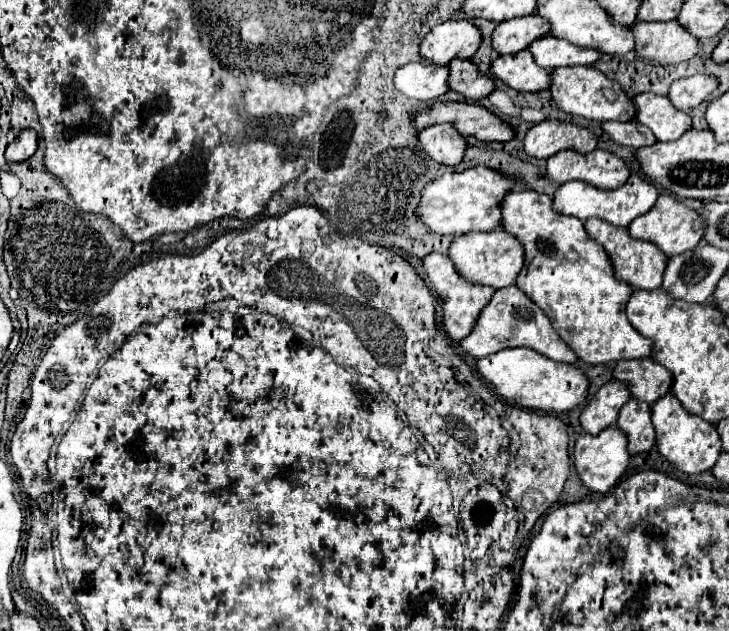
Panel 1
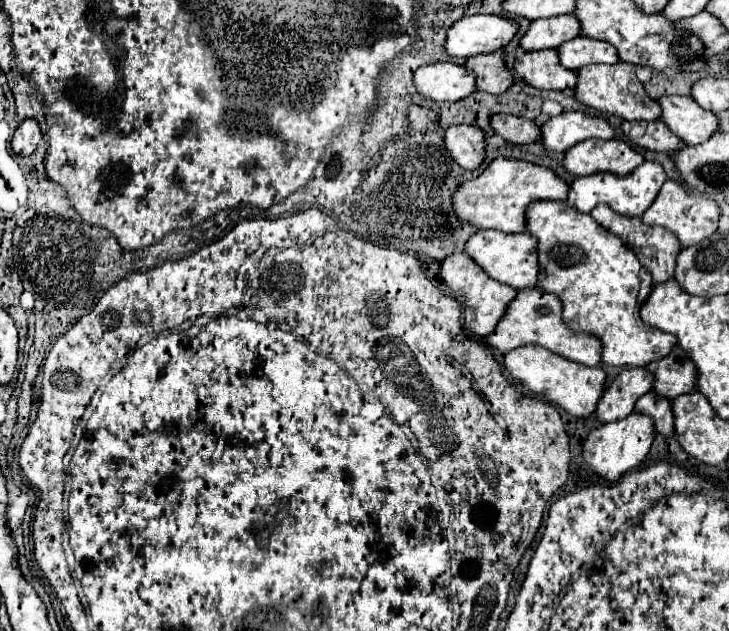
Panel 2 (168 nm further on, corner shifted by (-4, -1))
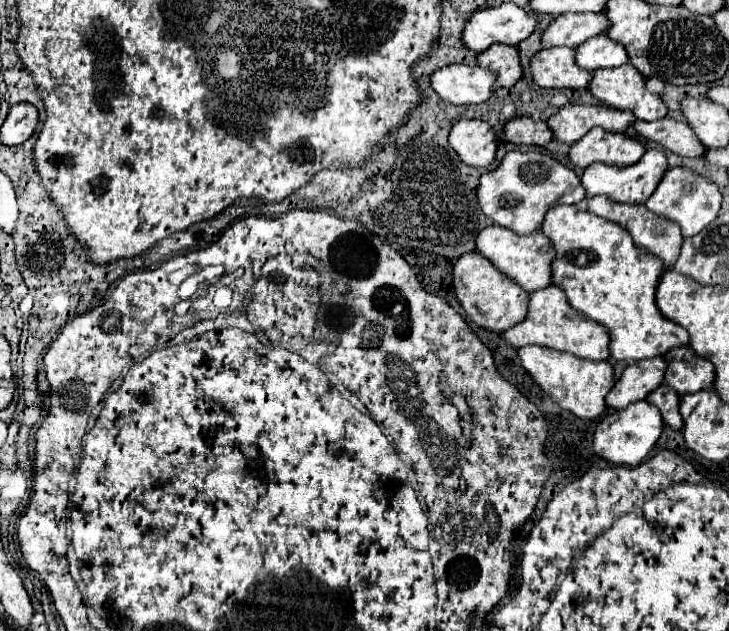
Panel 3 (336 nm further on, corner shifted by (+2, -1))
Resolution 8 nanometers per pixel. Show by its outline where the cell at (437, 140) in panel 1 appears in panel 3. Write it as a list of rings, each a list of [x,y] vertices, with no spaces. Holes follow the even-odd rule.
[[[462,119],[450,131],[450,145],[460,159],[472,167],[488,167],[494,161],[500,143],[502,139],[492,125],[476,119]]]

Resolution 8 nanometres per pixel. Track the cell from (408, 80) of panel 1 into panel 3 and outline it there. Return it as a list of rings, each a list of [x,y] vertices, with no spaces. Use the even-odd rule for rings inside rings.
[[[448,65],[432,75],[432,89],[454,105],[484,103],[496,89],[496,73],[482,67]]]

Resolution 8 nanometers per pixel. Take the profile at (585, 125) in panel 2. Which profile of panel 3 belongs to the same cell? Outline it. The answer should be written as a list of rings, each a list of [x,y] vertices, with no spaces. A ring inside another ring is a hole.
[[[568,103],[548,119],[548,125],[554,131],[554,139],[572,145],[596,125],[606,131],[620,133],[620,131],[626,131],[634,121],[636,117],[630,111],[614,109],[608,105]]]

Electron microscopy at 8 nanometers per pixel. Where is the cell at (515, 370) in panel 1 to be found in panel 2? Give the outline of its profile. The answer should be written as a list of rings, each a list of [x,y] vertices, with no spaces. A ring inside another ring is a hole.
[[[522,345],[504,355],[504,367],[514,381],[522,383],[536,397],[562,407],[568,415],[588,417],[596,411],[596,403],[604,391],[606,375],[600,367],[584,367],[580,363],[568,361],[540,345]]]

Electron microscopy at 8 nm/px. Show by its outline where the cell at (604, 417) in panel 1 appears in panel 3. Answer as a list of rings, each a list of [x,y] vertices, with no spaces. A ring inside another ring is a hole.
[[[664,357],[642,359],[624,369],[620,381],[616,381],[614,389],[608,393],[606,403],[610,409],[626,409],[630,403],[646,399],[654,389],[658,389],[664,381],[666,371]]]

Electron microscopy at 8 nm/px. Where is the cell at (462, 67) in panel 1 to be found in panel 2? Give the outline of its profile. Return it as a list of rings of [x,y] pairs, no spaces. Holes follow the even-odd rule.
[[[500,53],[468,57],[464,67],[476,73],[478,91],[500,95],[512,85],[512,73],[506,69]]]

